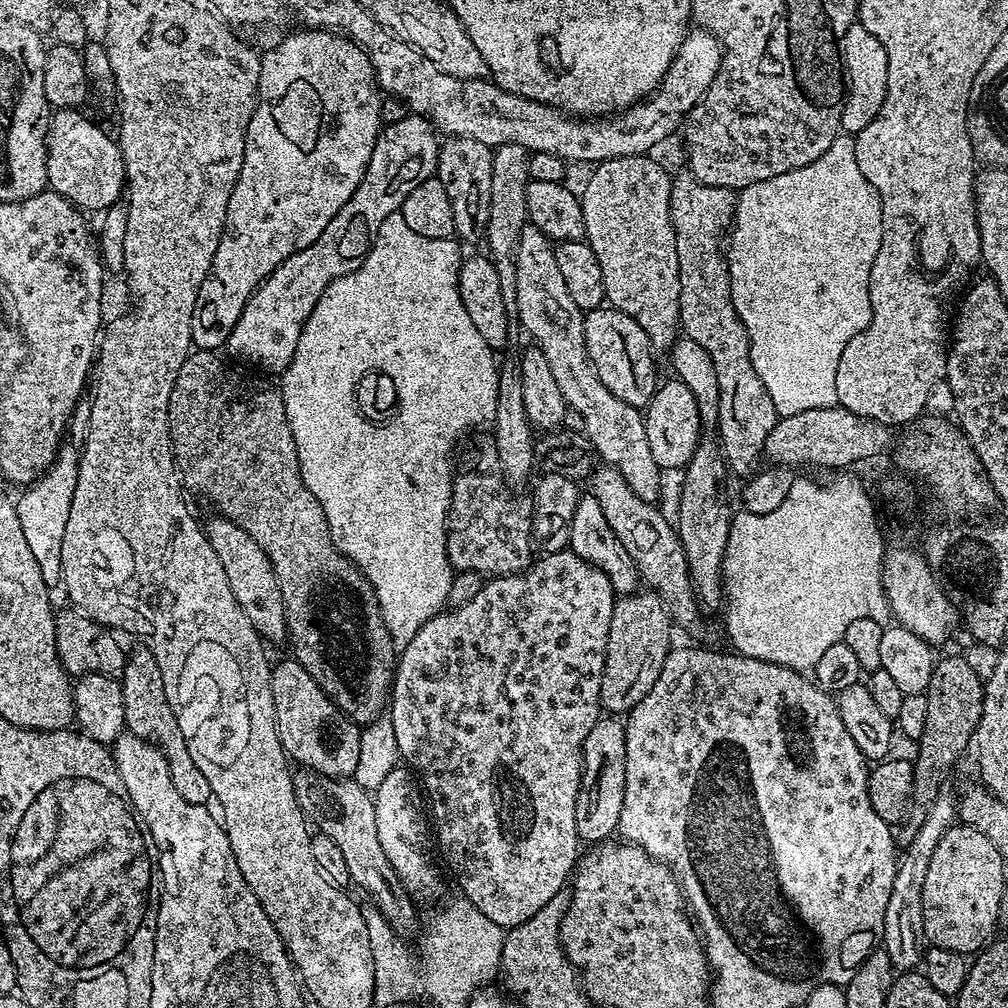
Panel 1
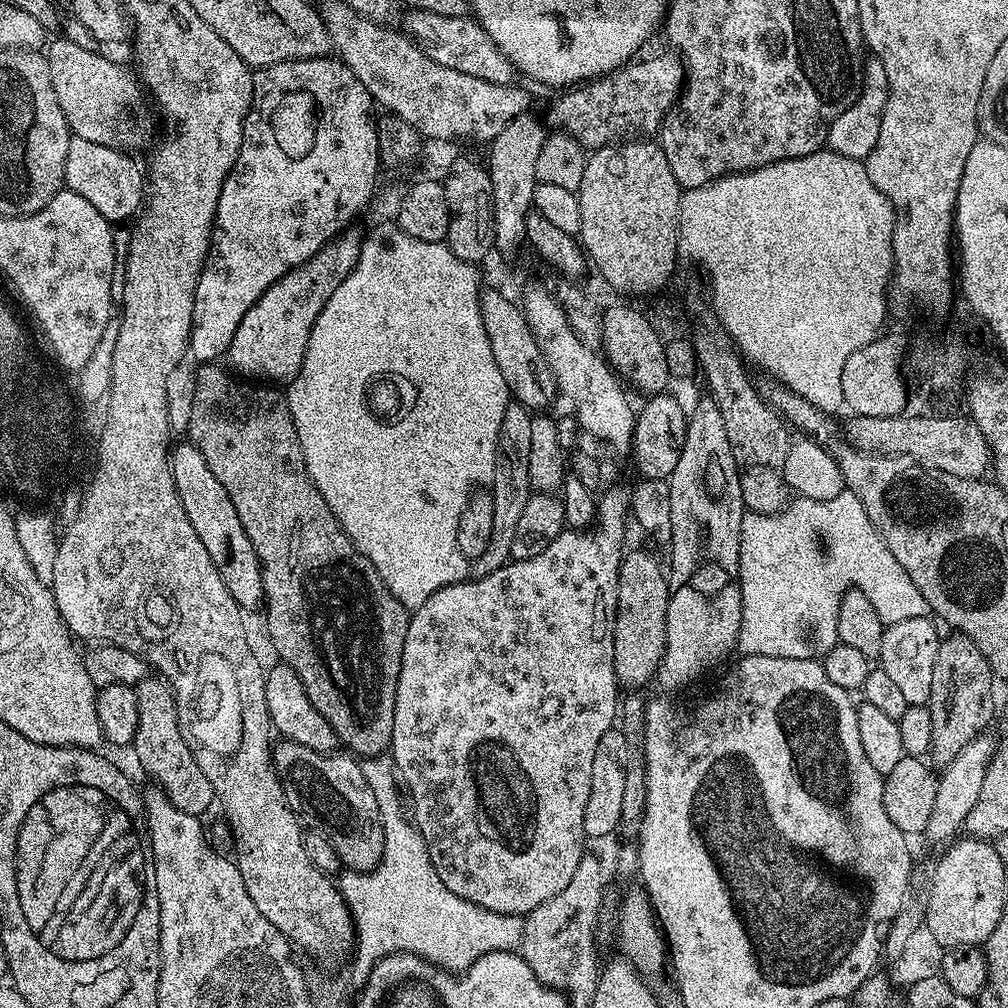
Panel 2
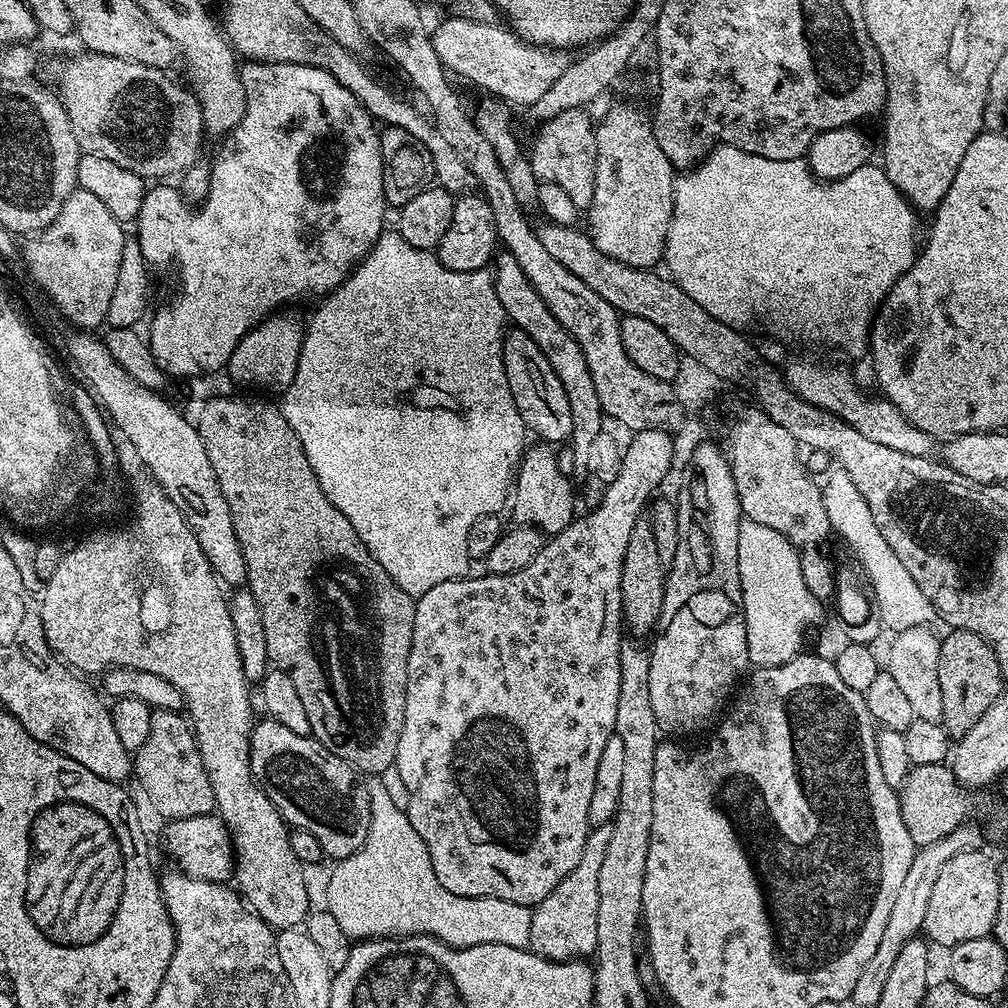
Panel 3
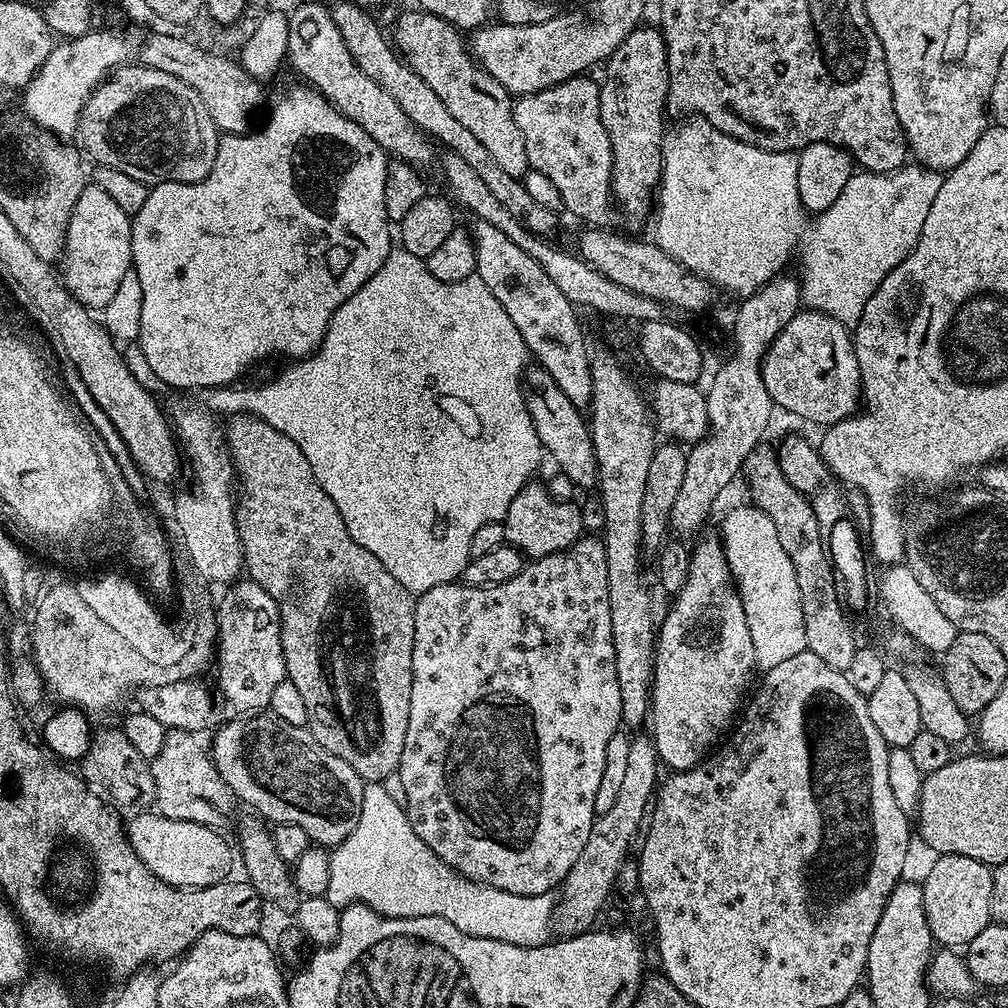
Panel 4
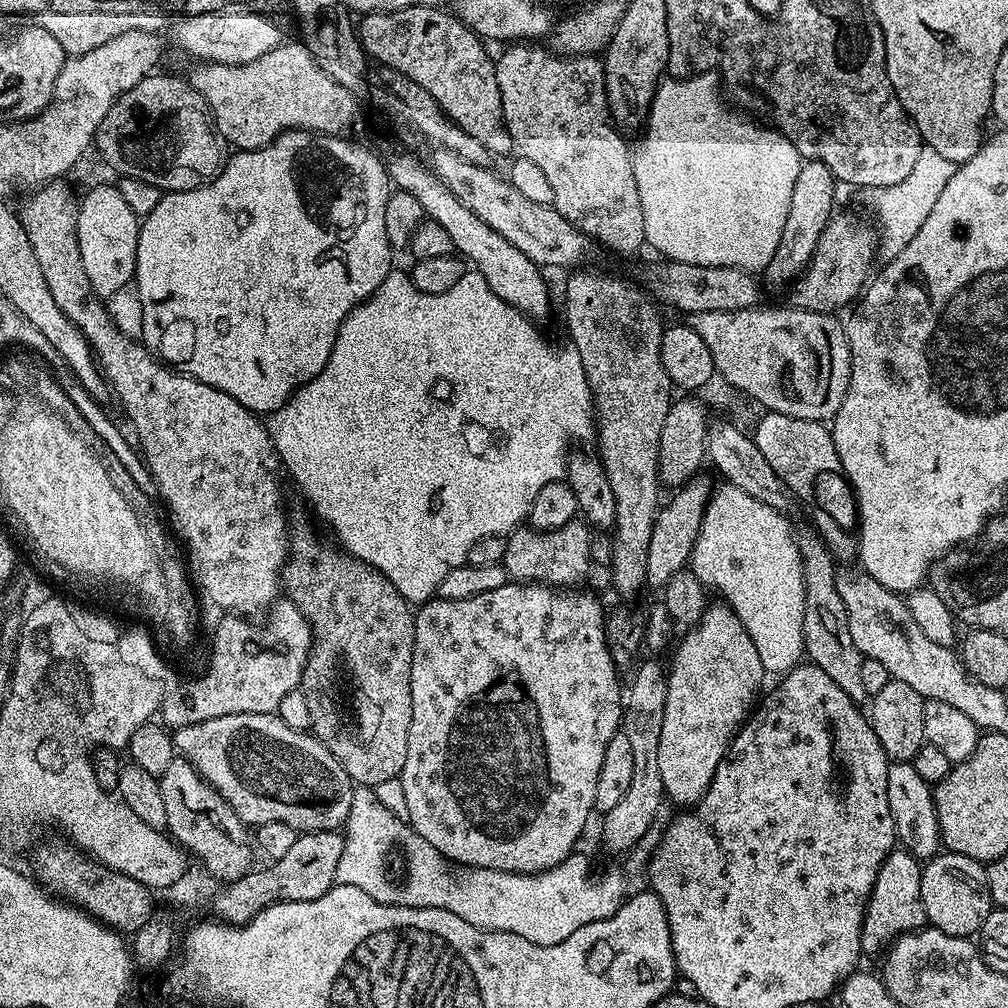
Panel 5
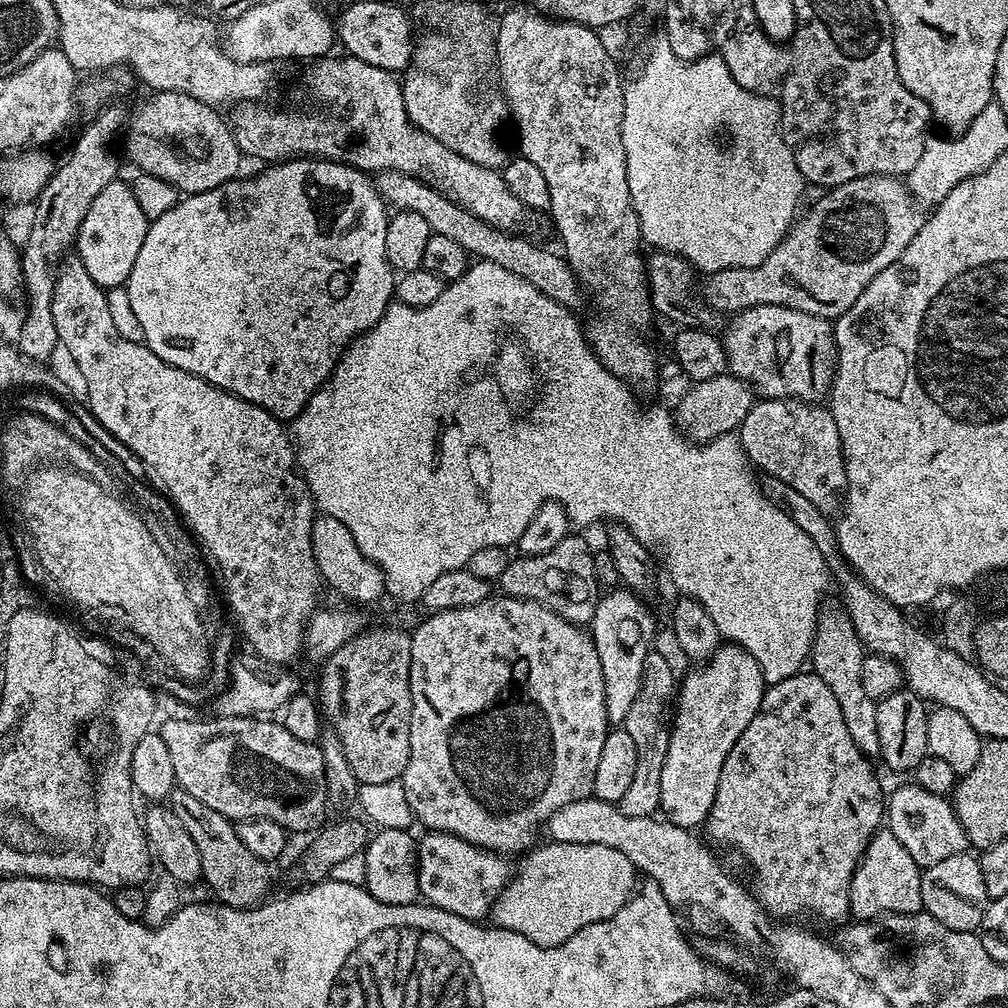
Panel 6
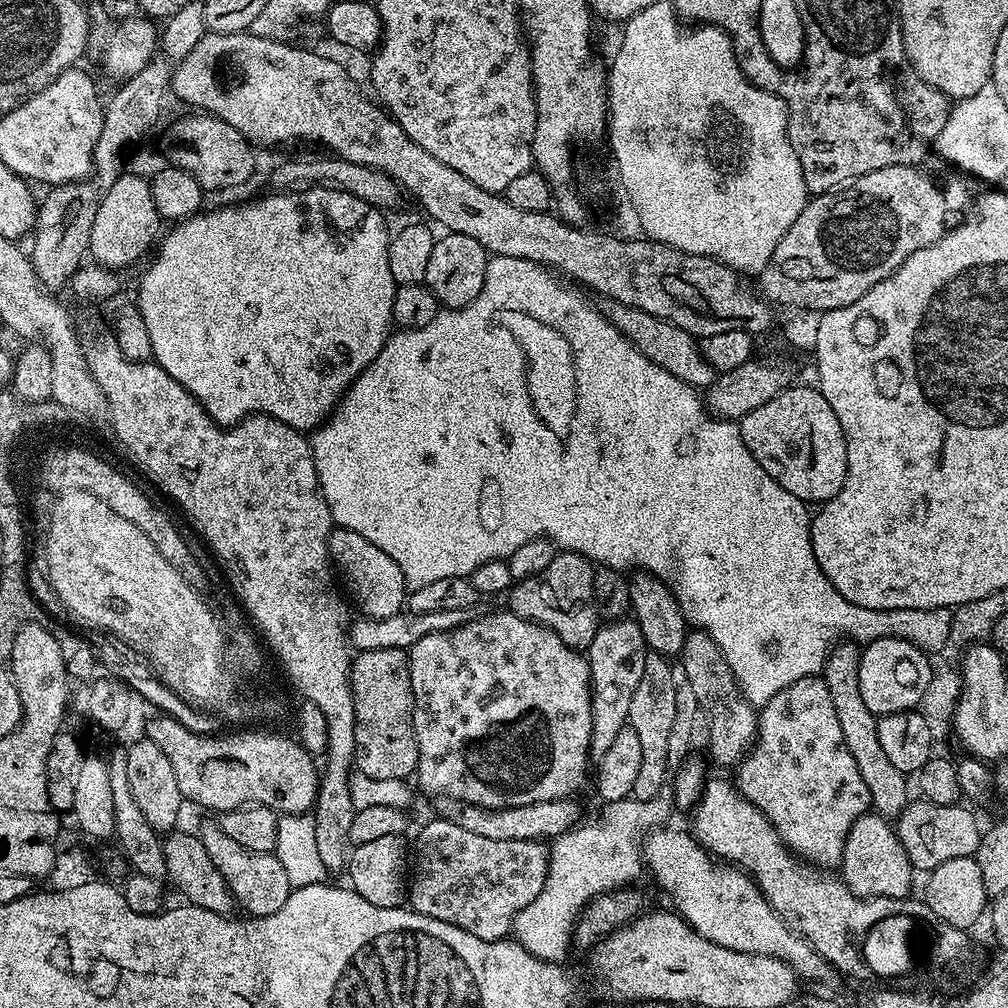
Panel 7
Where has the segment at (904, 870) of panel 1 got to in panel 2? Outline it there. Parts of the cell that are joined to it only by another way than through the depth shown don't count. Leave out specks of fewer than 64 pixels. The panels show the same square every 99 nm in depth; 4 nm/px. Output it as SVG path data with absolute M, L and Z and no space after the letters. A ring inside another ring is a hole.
M988 734L976 736L974 742L970 742L966 750L958 754L958 758L954 758L954 762L943 765L936 782L934 810L930 810L930 822L926 822L926 830L923 833L927 839L930 838L934 843L943 845L957 835L956 831L959 833L963 829L966 814L970 814L970 810L974 810L974 802L980 800L988 763L996 752L997 741L991 740L990 737L991 735ZM943 840L946 841L943 842Z

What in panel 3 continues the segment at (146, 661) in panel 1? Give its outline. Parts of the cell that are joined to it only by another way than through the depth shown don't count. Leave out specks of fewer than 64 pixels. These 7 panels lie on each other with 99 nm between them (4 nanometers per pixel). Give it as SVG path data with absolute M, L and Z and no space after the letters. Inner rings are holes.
M161 708L153 711L150 718L150 735L134 754L134 780L140 783L140 788L148 795L149 802L156 807L157 814L165 816L165 821L171 822L193 818L195 815L206 815L216 808L214 792L207 778L207 772L203 768L192 726L180 712L171 712Z

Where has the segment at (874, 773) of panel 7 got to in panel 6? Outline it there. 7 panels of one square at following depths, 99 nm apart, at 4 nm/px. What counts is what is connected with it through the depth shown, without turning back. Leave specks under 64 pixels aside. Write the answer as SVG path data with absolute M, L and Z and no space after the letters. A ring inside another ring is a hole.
M821 607L816 616L816 637L812 639L810 668L826 686L830 686L834 698L838 698L838 706L842 709L842 718L846 721L846 730L850 730L850 738L854 738L854 746L862 750L869 758L879 757L878 746L878 710L877 701L866 694L862 687L862 662L866 655L864 644L854 630L854 622L850 622L843 607Z

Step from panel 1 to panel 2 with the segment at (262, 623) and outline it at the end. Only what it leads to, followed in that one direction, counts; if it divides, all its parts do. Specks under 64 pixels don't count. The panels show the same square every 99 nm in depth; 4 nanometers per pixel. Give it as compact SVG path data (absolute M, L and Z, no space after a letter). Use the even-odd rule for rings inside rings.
M185 442L171 449L172 477L178 490L178 498L183 502L186 518L190 518L190 526L202 538L202 546L206 546L206 554L214 562L214 566L222 574L222 582L226 582L226 590L230 590L230 598L242 610L259 609L264 599L262 574L258 554L254 554L254 546L250 538L246 538L246 530L242 530L242 521L238 518L238 510L234 510L234 502L230 502L230 494L218 478L214 478L214 470L206 466L206 458L196 445Z

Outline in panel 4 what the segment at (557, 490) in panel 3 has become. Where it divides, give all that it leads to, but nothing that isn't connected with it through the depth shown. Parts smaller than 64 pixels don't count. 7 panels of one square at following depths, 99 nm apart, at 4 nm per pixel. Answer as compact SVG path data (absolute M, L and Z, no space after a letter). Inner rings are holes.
M530 482L514 494L514 502L510 502L510 510L506 510L502 521L505 541L528 558L564 552L585 531L582 514L575 503L556 499L548 492L547 483L536 483Z

